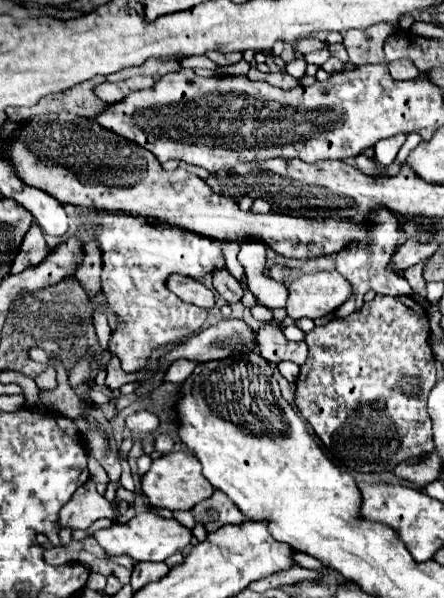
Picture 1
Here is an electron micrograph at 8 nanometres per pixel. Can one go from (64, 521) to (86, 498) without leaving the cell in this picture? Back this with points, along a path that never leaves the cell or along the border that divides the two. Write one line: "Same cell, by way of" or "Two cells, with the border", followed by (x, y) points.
Same cell, by way of (65, 515)

